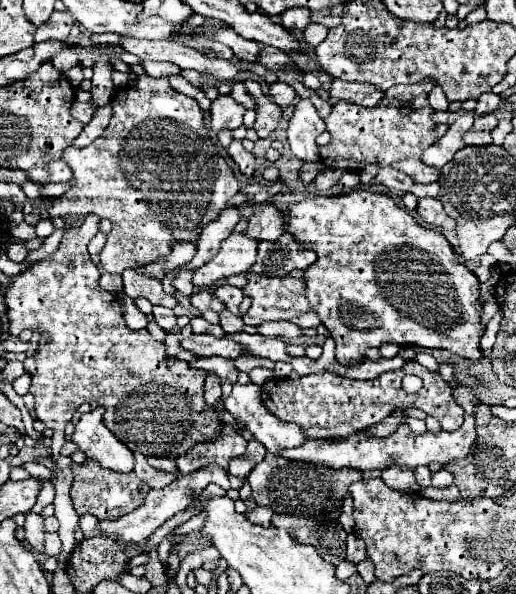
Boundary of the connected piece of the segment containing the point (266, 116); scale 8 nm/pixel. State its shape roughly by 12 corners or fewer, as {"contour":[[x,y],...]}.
{"contour":[[255,80],[243,82],[255,100],[255,132],[267,138],[279,124],[279,106]]}

